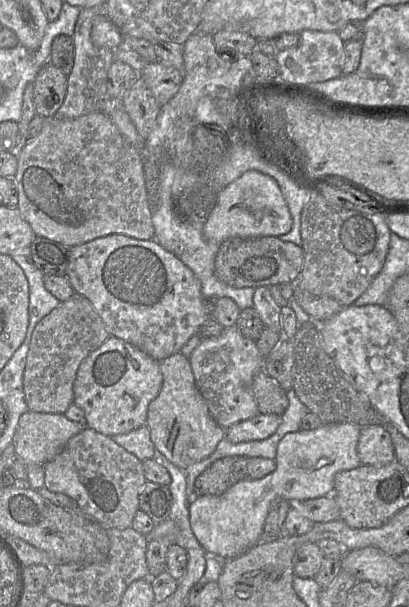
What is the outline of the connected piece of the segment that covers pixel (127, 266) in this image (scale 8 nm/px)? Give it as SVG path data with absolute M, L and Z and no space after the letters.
M108 235L94 239L82 245L70 248L70 261L67 268L66 278L69 280L75 293L87 298L95 310L100 315L106 330L110 336L117 337L139 348L141 351L157 360L158 362L170 357L173 354L180 353L183 346L191 337L198 334L199 328L204 321L211 317L211 302L206 300L201 293L201 282L191 269L189 269L174 254L165 250L156 240L138 240L126 235Z

